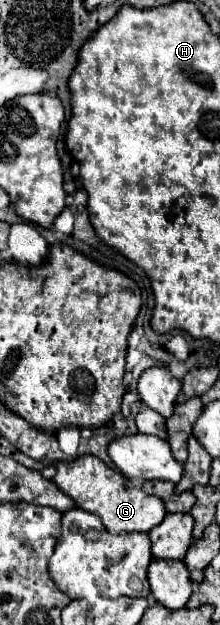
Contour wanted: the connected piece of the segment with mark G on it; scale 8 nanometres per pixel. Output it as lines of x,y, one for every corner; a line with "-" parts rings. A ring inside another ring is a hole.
79,456
73,462
57,462
57,476
53,482
69,494
79,508
97,514
105,528
111,534
121,532
149,532
155,528
167,514
165,504
151,494
145,494
141,488
135,488
129,478
125,478
121,472
109,468
103,460
97,456

